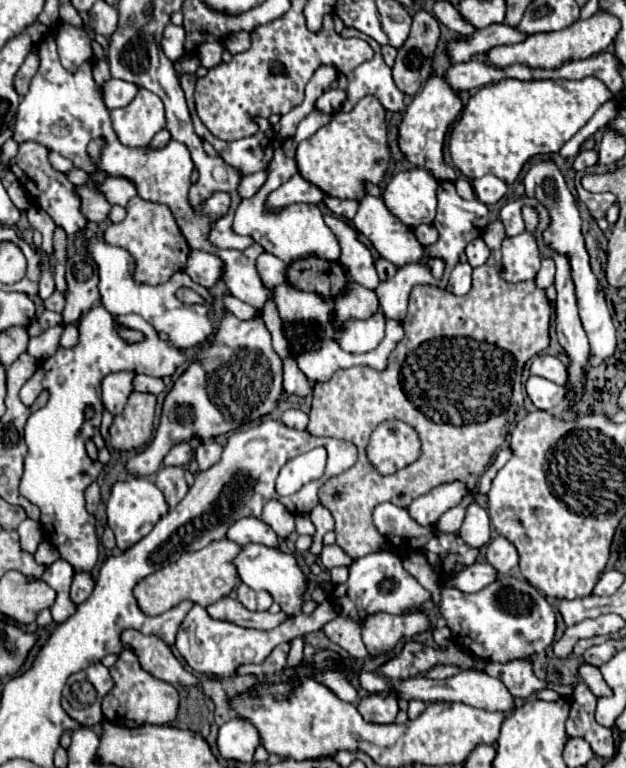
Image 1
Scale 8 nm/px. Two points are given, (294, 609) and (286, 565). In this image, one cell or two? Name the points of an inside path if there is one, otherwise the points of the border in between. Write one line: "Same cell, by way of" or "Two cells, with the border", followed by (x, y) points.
Same cell, by way of (290, 587)

